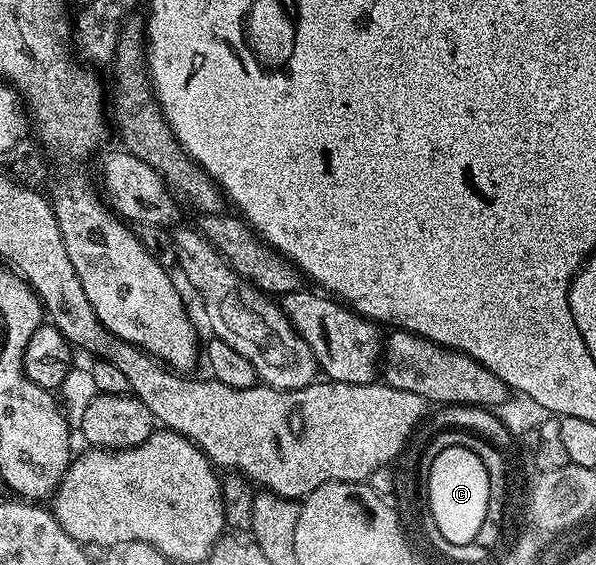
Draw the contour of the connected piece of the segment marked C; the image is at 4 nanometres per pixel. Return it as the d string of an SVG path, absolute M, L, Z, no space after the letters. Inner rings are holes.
M456 445L442 450L437 455L428 478L428 498L432 518L436 518L436 526L440 526L440 534L444 534L448 542L475 543L477 534L485 522L489 490L488 471L472 450Z

